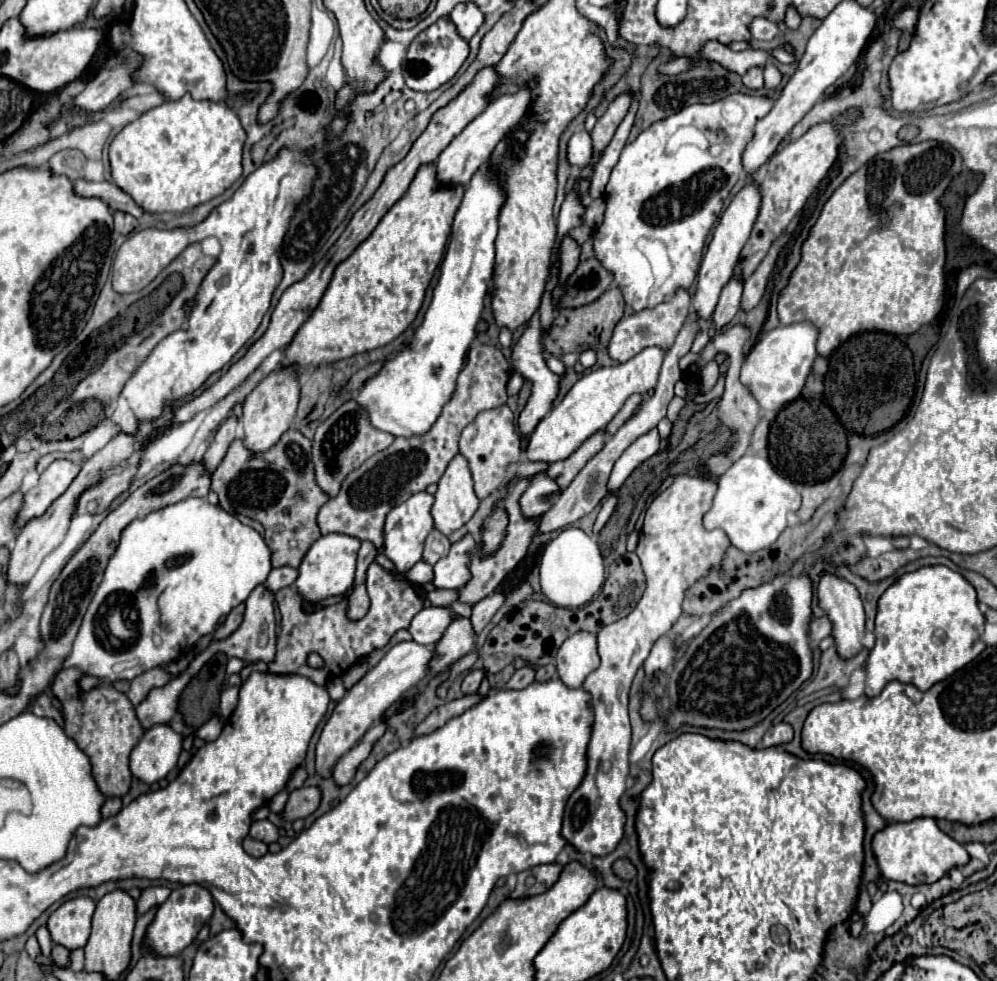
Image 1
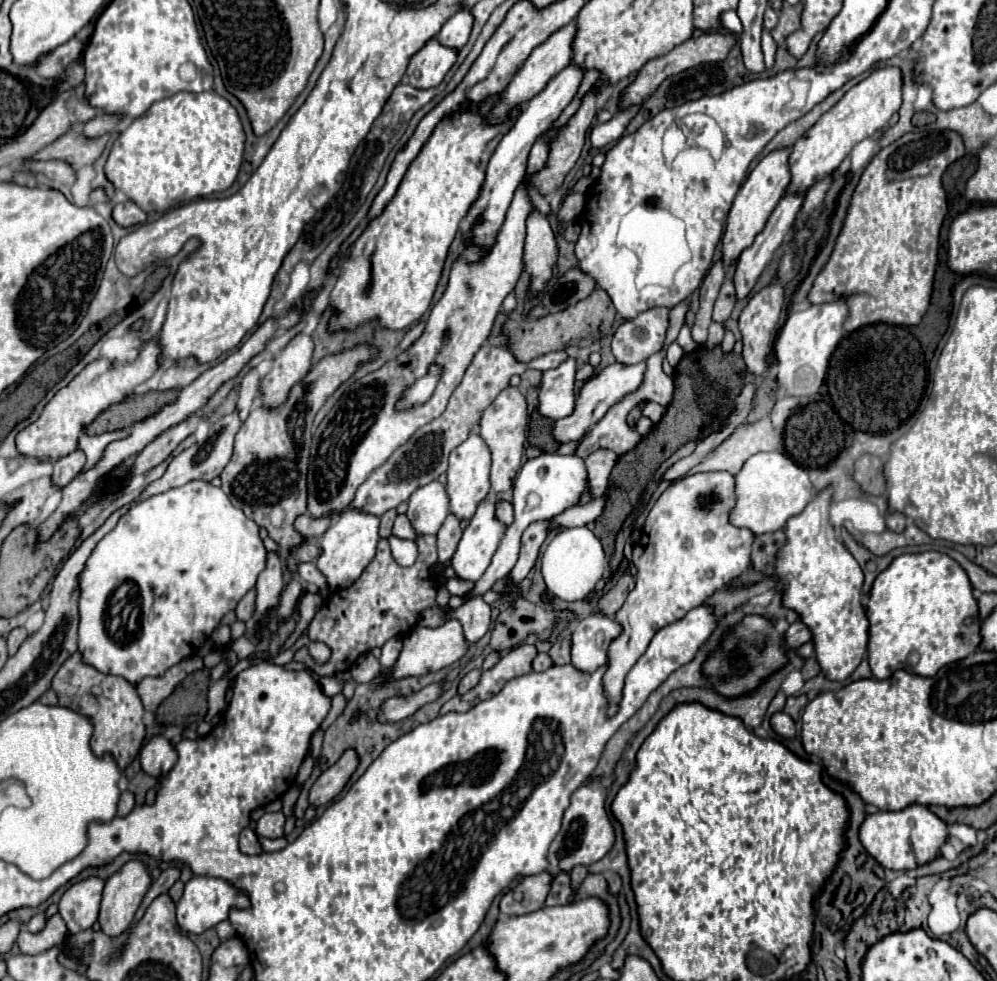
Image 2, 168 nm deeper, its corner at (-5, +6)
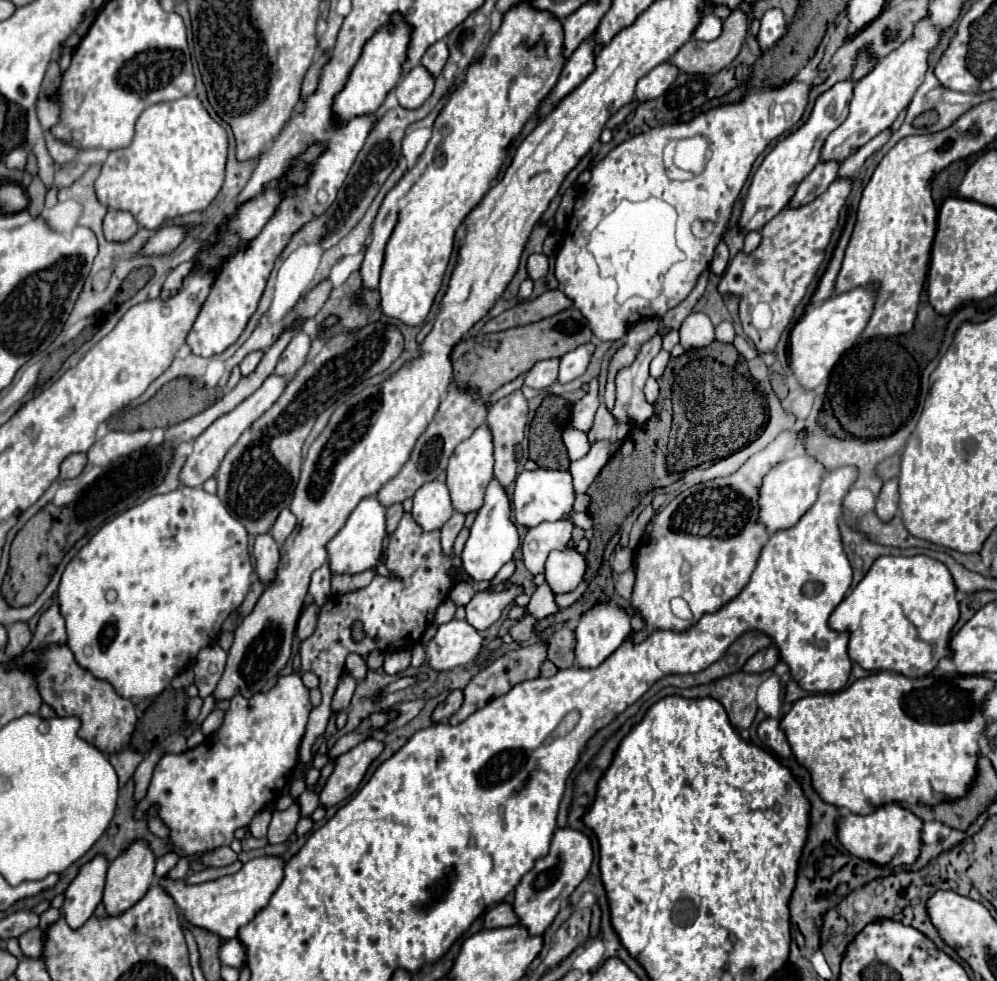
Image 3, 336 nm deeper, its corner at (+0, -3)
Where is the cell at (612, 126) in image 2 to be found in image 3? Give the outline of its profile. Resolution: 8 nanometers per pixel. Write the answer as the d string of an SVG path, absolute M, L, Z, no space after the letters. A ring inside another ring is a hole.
M665 61L665 63L657 65L653 71L649 71L637 83L637 99L649 101L649 99L655 99L655 97L663 95L667 91L667 87L675 81L677 73L679 73L679 69L671 61Z

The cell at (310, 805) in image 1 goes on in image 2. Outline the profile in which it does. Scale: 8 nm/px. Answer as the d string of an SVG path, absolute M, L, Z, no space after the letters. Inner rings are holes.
M354 750L344 752L344 756L334 766L330 766L326 772L322 772L318 776L318 780L312 784L310 794L308 794L310 806L318 808L318 806L332 802L334 796L340 794L340 790L344 788L344 784L348 782L348 778L356 770L356 766L358 766L356 752Z

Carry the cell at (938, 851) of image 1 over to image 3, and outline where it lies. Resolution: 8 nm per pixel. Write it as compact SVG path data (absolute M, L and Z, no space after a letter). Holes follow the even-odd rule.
M885 803L869 815L841 815L837 819L837 837L841 845L861 859L879 863L879 865L911 865L919 857L921 849L921 827L923 821L911 811L899 807L897 803Z

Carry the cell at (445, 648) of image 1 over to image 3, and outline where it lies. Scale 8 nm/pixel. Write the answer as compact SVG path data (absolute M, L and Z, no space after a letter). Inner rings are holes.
M513 583L511 587L505 587L501 591L495 591L493 587L487 587L483 591L477 591L473 599L465 605L467 609L467 621L477 629L485 631L489 625L493 625L503 609L515 601L517 595L523 593L523 587Z

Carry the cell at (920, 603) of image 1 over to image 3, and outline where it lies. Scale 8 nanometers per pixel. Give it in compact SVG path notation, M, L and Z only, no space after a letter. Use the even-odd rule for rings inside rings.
M927 555L877 557L859 585L835 607L829 617L833 631L849 633L849 657L867 671L897 671L905 677L923 677L935 669L941 657L949 657L949 631L959 619L955 583L949 569Z

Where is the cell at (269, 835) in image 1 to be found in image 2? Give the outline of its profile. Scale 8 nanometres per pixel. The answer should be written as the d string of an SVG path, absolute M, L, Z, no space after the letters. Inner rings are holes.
M266 812L258 822L256 822L256 834L264 838L280 838L284 836L284 814L282 812Z

